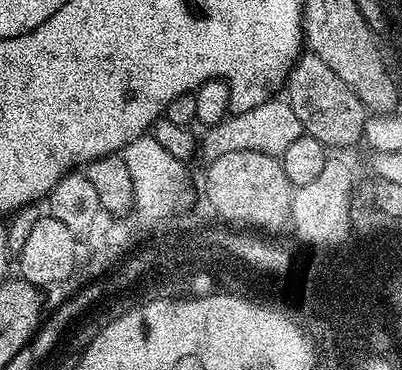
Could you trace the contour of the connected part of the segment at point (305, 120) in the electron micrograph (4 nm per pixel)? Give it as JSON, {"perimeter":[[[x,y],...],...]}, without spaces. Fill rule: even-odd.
{"perimeter":[[[306,51],[297,59],[288,75],[286,99],[304,127],[305,134],[314,137],[326,149],[350,147],[363,140],[367,109],[351,86],[318,55]]]}

